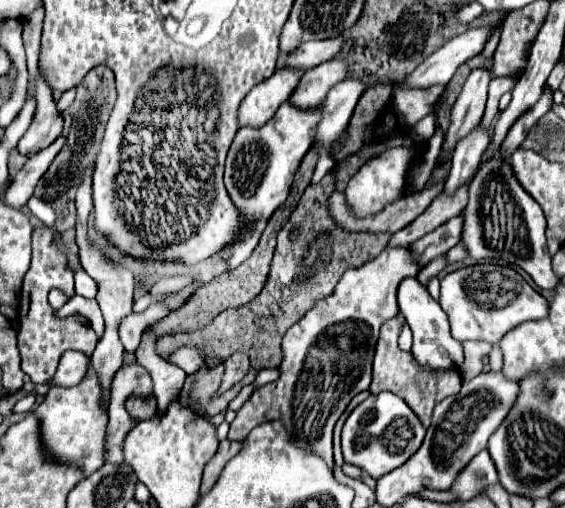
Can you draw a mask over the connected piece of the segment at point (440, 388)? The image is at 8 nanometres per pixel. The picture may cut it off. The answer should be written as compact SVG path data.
M399 312L393 320L389 320L381 326L381 336L379 336L379 342L377 342L377 348L375 348L375 360L373 360L373 382L369 386L369 392L379 394L383 390L389 390L389 392L397 394L417 414L421 424L425 428L429 428L435 404L439 404L443 398L447 398L451 394L457 394L461 390L461 376L453 368L447 370L447 372L429 372L429 370L423 370L423 368L415 366L411 354L399 350L399 346L397 346L399 332L405 324L405 318Z

